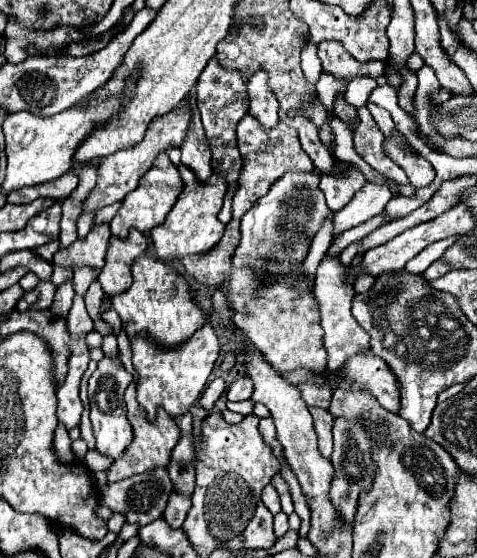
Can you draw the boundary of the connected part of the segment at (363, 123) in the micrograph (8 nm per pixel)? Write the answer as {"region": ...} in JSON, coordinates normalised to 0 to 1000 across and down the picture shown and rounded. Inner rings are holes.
{"region":[[[753,194],[748,204],[753,204],[753,226],[744,229],[744,269],[748,269],[748,276],[765,290],[774,290],[790,308],[799,308],[803,315],[811,315],[836,330],[857,330],[849,308],[841,308],[836,297],[828,290],[820,290],[820,283],[807,283],[807,272],[799,269],[803,240],[790,229],[774,197]]]}

